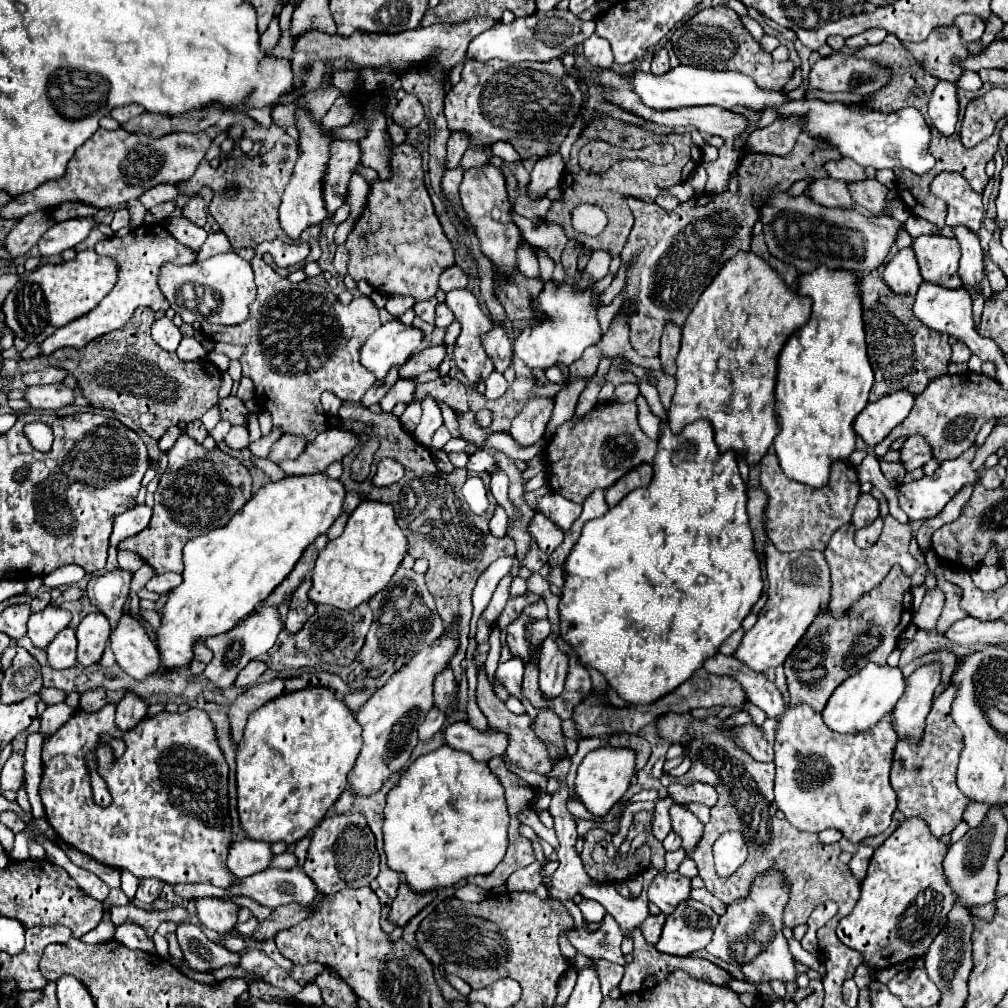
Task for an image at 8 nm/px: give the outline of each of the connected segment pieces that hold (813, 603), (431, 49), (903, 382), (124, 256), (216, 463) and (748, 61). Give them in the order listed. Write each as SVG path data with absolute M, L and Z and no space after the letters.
M772 544L766 548L768 566L768 602L758 614L758 622L750 632L744 634L742 644L734 652L738 660L756 672L780 666L804 632L810 628L812 620L828 606L832 580L828 572L828 562L818 550L804 552L778 552Z
M474 18L464 24L434 24L428 28L414 28L408 32L400 32L396 36L376 36L376 32L354 32L352 36L324 36L324 32L304 32L304 36L298 36L292 46L292 70L296 76L296 84L302 84L302 76L306 68L310 68L312 52L318 52L320 58L328 58L328 62L334 68L340 70L360 70L366 66L386 66L392 64L398 70L426 64L428 60L440 62L446 70L452 70L458 62L464 60L466 48L474 36L488 30L496 20L490 18Z
M874 270L870 274L860 274L860 300L864 310L868 358L876 376L870 402L876 402L896 390L910 390L912 394L920 394L928 382L948 372L952 354L952 346L948 342L950 336L932 332L932 328L916 320L912 314L914 296L896 296L896 292L884 284L878 270Z
M162 224L132 228L132 232L124 238L106 238L96 244L96 252L100 256L112 256L118 260L120 278L118 278L116 286L112 288L112 292L108 296L104 296L104 300L92 312L88 312L88 316L82 316L80 320L72 320L72 324L66 324L64 328L60 328L60 332L54 332L48 340L44 340L42 354L50 354L50 352L54 352L58 348L66 348L66 346L82 348L90 340L122 328L132 318L132 314L138 306L148 306L154 312L168 310L170 304L168 304L166 296L160 294L160 286L158 286L160 268L164 266L164 262L172 262L172 264L194 262L194 252L190 248L182 246L166 228L162 228Z
M182 434L176 444L168 450L168 468L166 474L160 478L158 490L154 492L154 516L150 524L136 536L120 542L118 550L132 550L142 556L146 564L150 564L158 574L164 572L182 572L184 562L182 562L182 548L188 540L202 536L210 530L216 530L224 524L228 524L230 516L234 516L252 496L252 476L250 470L236 460L234 456L222 452L220 448L206 450L202 444L196 444L188 434Z
M726 6L704 8L694 18L678 26L670 42L674 46L674 54L680 60L680 64L702 66L712 70L736 70L746 76L752 76L758 88L764 88L768 92L780 92L794 72L794 64L790 60L774 62L772 56L764 52L760 44L750 36L750 32L744 28L740 16Z

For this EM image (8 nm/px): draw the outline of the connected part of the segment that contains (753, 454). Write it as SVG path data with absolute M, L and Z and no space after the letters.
M738 252L716 274L712 284L702 292L694 310L682 326L682 348L676 358L676 392L668 410L672 432L680 432L682 426L706 418L716 432L716 444L720 450L734 450L744 454L748 464L760 462L770 444L780 432L776 418L776 358L782 352L788 336L804 326L810 318L810 298L790 290L782 276L770 268L754 252Z

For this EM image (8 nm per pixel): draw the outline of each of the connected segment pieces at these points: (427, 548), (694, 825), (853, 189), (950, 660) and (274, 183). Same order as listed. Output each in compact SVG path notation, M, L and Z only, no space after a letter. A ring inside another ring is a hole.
M344 404L340 408L340 418L342 422L352 422L352 420L366 420L372 424L372 430L368 430L364 436L378 436L380 440L386 440L392 436L392 458L404 466L404 476L386 488L372 488L366 490L364 486L358 484L358 490L364 494L366 500L380 500L380 502L390 502L394 506L398 524L408 540L408 554L414 558L426 558L430 562L430 568L426 572L426 582L428 588L436 600L438 614L448 626L456 614L460 616L462 622L462 636L458 652L450 660L449 667L452 669L456 681L460 683L463 669L462 661L466 656L468 648L468 634L470 630L470 618L472 618L472 590L476 586L476 580L480 574L496 560L502 556L514 556L514 540L506 534L504 538L496 538L488 530L488 522L494 514L496 500L490 496L490 508L486 514L478 516L470 510L470 506L462 498L462 484L470 476L486 476L486 482L490 480L488 472L466 472L466 468L454 468L450 474L444 474L438 470L432 452L416 444L412 436L402 428L400 418L394 416L392 412L372 412L364 408L362 404Z
M674 804L670 808L672 818L672 830L682 838L682 848L694 852L696 842L700 842L700 836L704 832L704 824L686 808L680 808L680 804Z
M860 180L860 182L848 182L848 190L854 196L854 200L868 208L872 214L880 216L886 208L886 192L888 188L880 184L878 180Z
M934 650L934 652L922 654L922 656L914 658L908 666L904 666L902 672L904 672L904 676L910 676L918 666L924 666L924 664L940 664L940 668L942 668L942 686L948 688L952 684L952 672L956 668L956 656L950 650Z
M282 134L270 152L254 156L254 158L224 160L218 170L212 170L210 164L206 160L202 160L198 164L192 180L188 180L186 184L176 184L176 190L178 190L178 194L190 196L190 194L196 194L202 186L212 186L216 196L208 207L209 213L224 230L224 234L230 238L234 248L250 248L250 246L258 246L262 242L276 240L276 238L288 240L288 236L280 230L278 206L280 206L280 200L284 194L286 182L292 176L296 158L298 158L296 140L290 138L288 134ZM232 182L240 186L240 194L230 198L224 194L224 188Z

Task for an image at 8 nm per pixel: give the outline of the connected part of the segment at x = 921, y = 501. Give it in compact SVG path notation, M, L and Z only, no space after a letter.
M972 448L972 450L964 452L960 458L956 458L956 460L944 460L944 464L932 476L924 476L922 480L914 480L914 482L902 484L898 488L900 508L906 512L910 521L917 521L920 518L934 518L962 486L966 486L966 484L976 480L976 472L970 468L974 452L976 450Z

